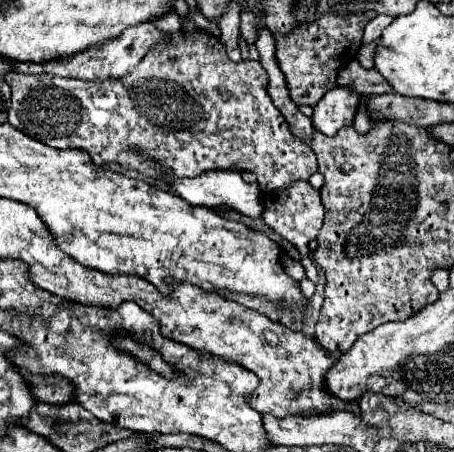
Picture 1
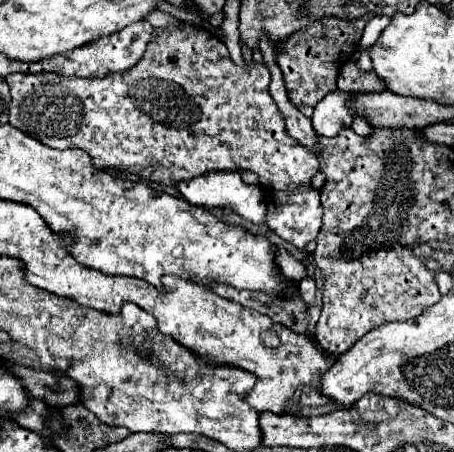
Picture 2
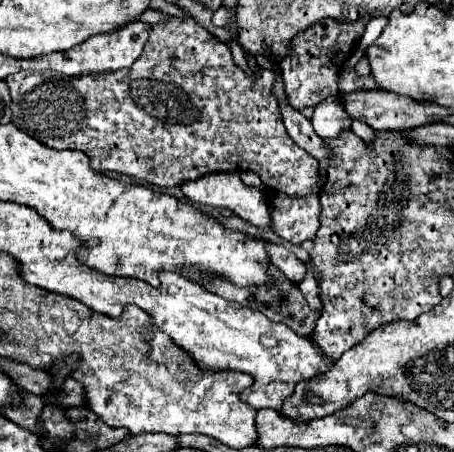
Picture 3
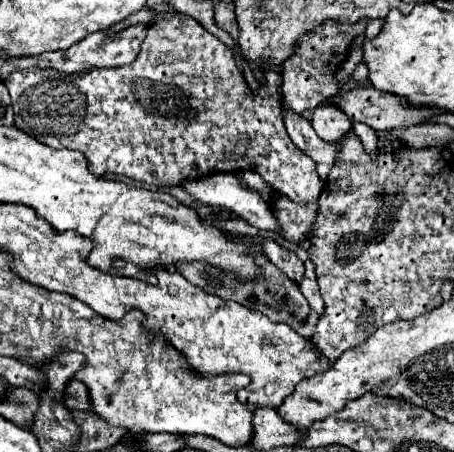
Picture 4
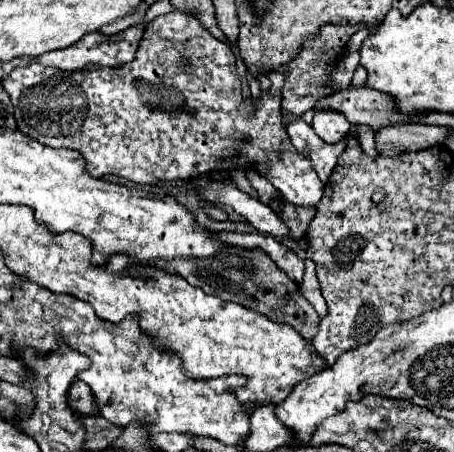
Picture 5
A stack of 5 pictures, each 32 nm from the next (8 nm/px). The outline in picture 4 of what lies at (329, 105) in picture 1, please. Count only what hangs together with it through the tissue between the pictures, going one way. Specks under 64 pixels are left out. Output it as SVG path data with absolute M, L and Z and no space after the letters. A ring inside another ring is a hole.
M322 104L314 110L314 118L312 118L312 126L316 130L316 134L326 140L326 142L336 142L340 140L340 136L344 136L346 132L350 132L352 122L344 116L342 110L338 110L336 106L328 106Z

